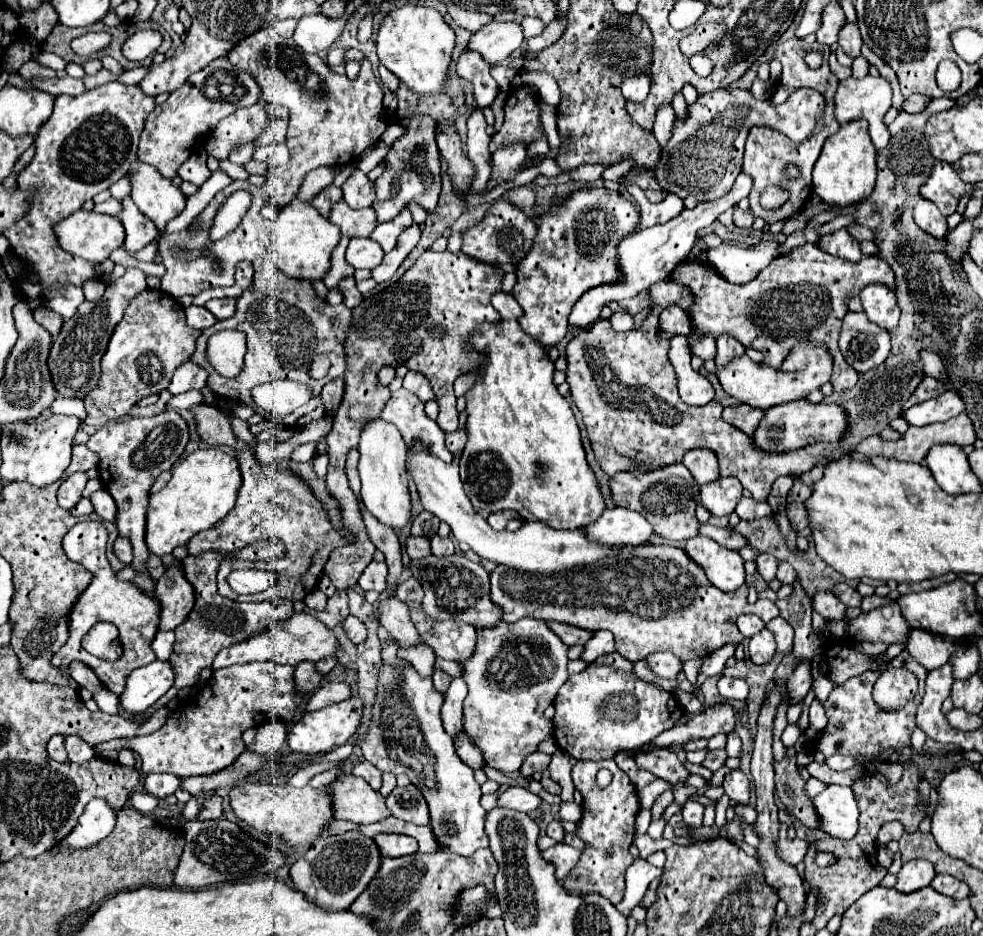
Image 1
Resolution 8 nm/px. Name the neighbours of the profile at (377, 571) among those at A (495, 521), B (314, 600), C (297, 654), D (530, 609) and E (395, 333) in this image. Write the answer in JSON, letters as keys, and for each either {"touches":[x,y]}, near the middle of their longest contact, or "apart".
{"A":"apart","B":"apart","C":"apart","D":"apart","E":{"touches":[362,571]}}

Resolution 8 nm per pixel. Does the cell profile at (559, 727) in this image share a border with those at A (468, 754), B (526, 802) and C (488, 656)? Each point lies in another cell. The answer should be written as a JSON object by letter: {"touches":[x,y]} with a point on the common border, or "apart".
{"A":"apart","B":"apart","C":{"touches":[559,688]}}

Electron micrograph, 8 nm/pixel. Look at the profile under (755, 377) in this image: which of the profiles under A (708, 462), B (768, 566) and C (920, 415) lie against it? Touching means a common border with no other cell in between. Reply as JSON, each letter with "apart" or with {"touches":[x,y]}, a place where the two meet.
{"A":"apart","B":"apart","C":"apart"}

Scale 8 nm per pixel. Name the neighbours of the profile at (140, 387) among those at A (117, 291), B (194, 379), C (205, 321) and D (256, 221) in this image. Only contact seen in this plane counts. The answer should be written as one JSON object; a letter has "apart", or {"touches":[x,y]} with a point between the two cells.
{"A":{"touches":[108,341]},"B":{"touches":[174,371]},"C":{"touches":[188,323]},"D":{"touches":[168,294]}}

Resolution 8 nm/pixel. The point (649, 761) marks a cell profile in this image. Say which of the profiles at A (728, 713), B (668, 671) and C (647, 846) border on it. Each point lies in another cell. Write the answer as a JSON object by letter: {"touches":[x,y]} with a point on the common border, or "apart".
{"A":{"touches":[659,746]},"B":"apart","C":"apart"}

